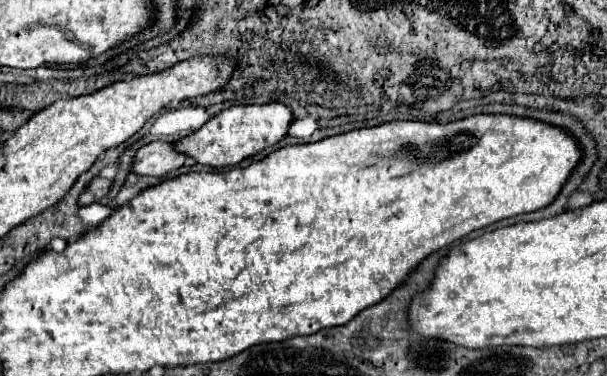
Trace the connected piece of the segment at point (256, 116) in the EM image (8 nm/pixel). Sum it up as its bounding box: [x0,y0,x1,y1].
[174,102,292,168]

